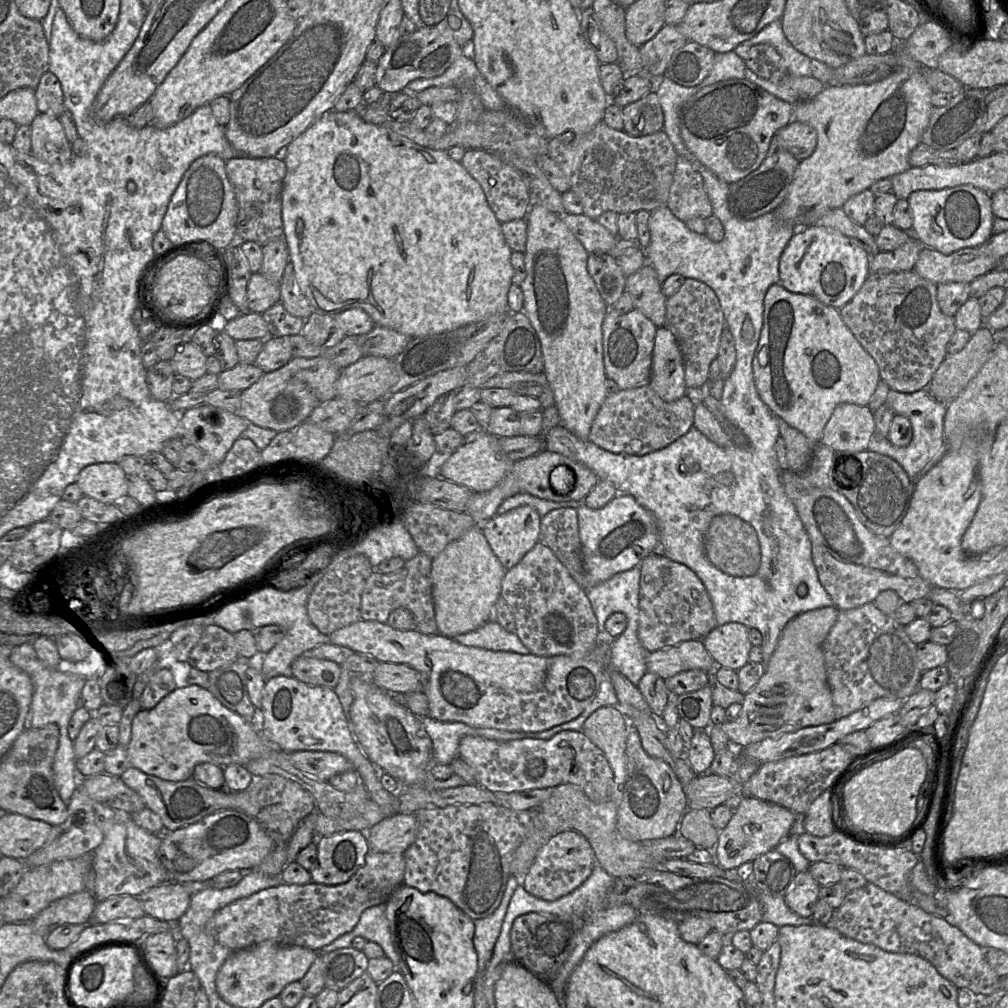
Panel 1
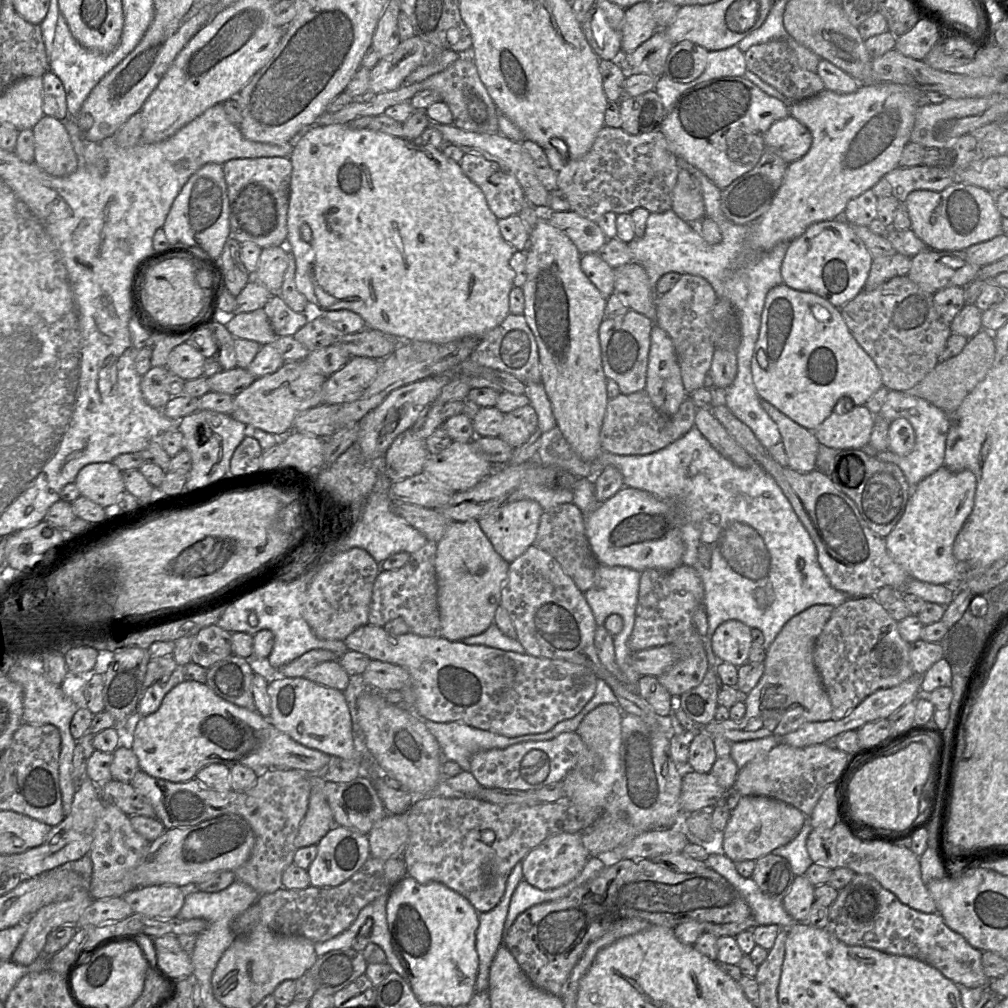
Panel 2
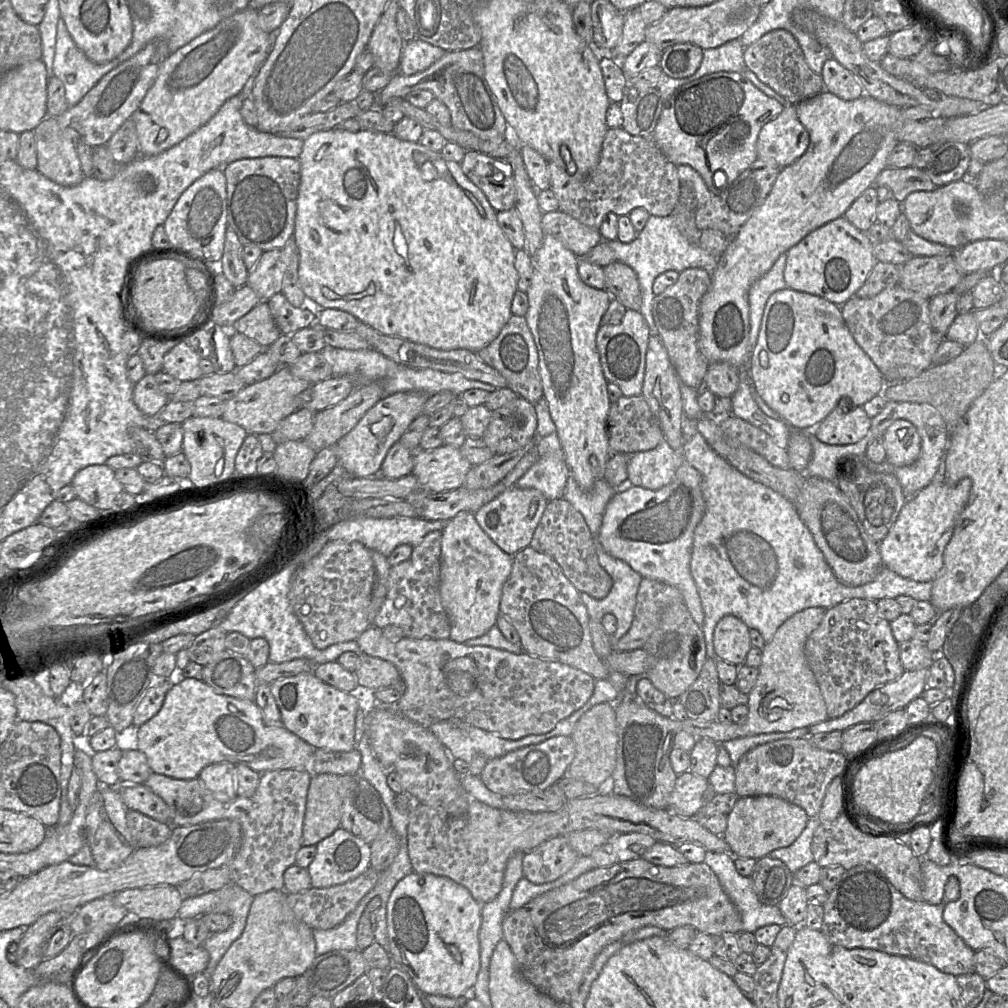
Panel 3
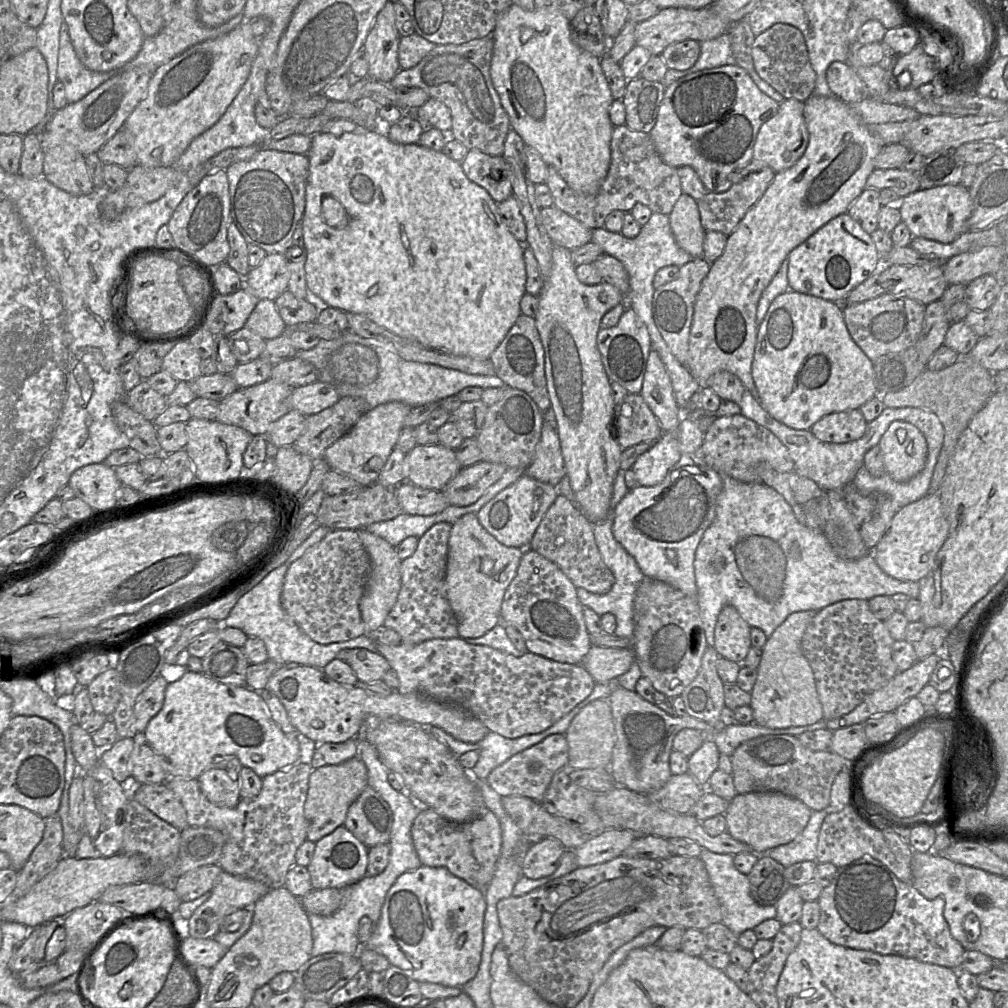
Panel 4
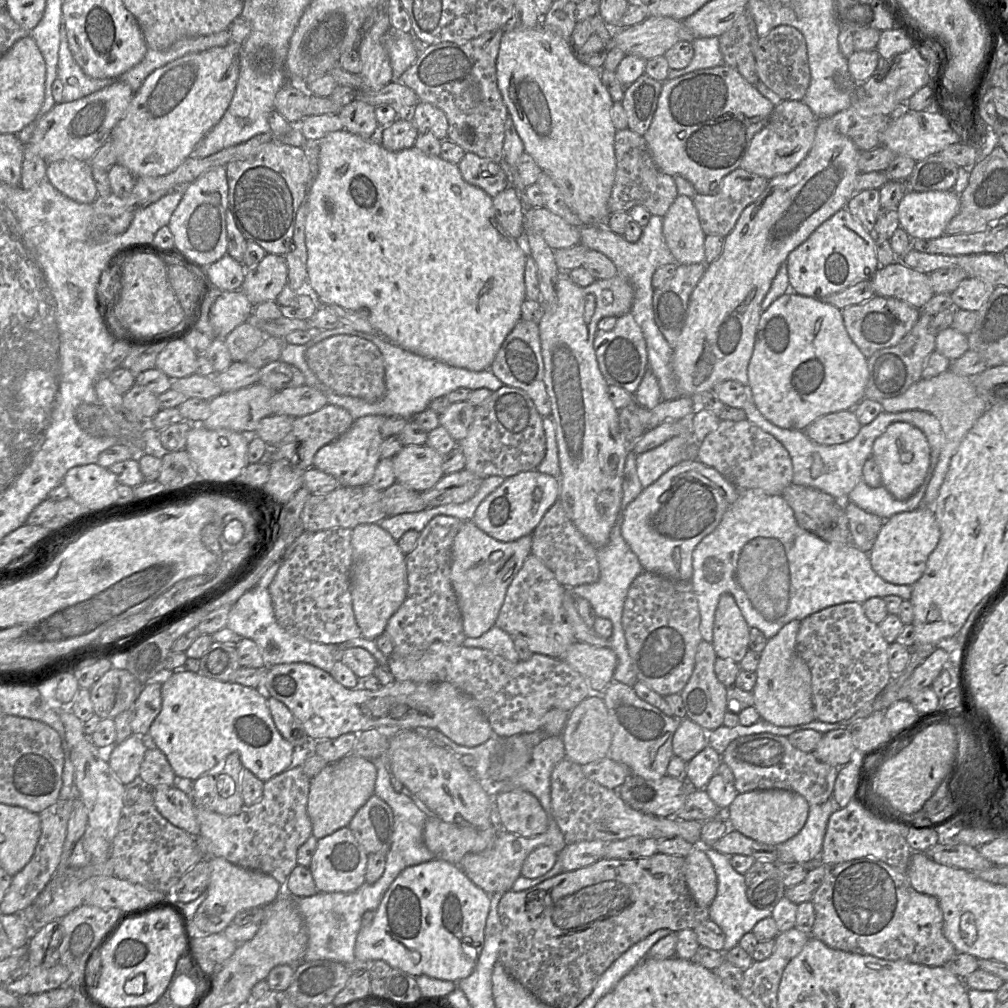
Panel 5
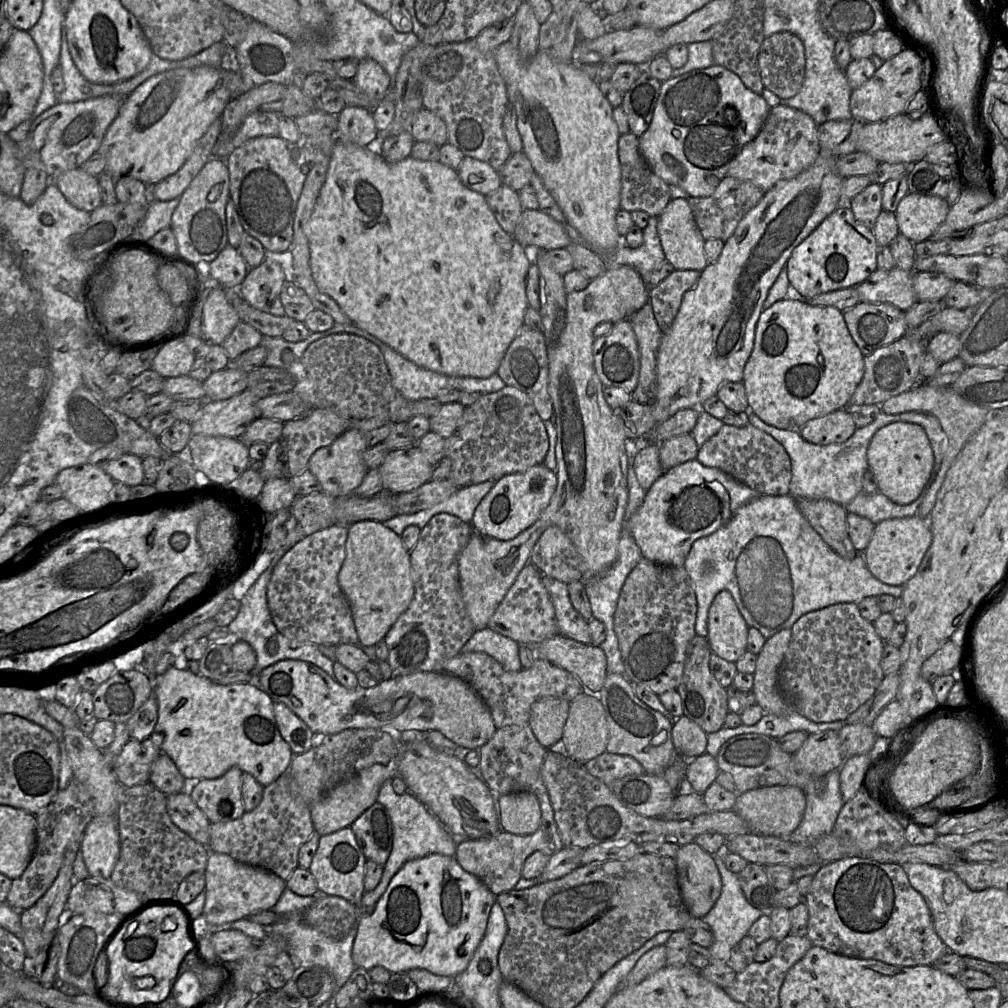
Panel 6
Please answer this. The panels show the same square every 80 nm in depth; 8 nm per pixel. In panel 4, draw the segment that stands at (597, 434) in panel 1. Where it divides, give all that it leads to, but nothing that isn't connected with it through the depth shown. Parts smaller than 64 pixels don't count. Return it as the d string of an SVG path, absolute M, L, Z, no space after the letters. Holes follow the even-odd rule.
M627 394L614 408L613 433L621 448L656 442L664 433L640 394Z

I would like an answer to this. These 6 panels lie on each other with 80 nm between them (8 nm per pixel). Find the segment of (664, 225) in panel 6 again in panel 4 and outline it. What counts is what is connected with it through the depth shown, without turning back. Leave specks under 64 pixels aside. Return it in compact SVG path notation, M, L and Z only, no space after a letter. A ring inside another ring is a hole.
M682 193L668 217L678 246L693 258L701 258L706 230L701 225L696 200Z

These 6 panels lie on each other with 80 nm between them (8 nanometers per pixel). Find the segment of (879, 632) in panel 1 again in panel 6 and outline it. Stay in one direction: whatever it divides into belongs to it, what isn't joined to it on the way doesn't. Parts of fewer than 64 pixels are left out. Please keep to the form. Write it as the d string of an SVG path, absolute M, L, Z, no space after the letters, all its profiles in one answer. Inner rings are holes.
M839 603L822 608L820 610L811 611L810 613L807 613L799 618L798 621L795 622L792 626L791 631L791 640L779 670L778 684L780 691L787 699L793 703L795 709L800 714L813 722L824 723L833 721L845 721L853 712L855 712L873 695L876 688L883 680L884 674L880 666L880 660L885 641L878 636L873 624L865 620L860 615L858 606L855 603Z

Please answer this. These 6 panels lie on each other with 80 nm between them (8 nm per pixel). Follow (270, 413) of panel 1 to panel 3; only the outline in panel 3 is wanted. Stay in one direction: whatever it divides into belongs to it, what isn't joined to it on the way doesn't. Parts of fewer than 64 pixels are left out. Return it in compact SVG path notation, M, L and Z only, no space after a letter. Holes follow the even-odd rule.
M280 366L270 377L246 384L225 403L222 418L243 427L248 434L272 434L290 414L306 405L307 390L311 383L294 376L287 366Z

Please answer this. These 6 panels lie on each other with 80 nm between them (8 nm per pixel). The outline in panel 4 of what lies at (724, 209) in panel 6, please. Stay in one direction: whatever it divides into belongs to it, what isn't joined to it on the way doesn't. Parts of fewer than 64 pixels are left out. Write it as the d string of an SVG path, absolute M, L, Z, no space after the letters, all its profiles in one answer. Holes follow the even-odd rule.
M751 160L748 165L736 169L729 175L731 186L722 193L706 193L696 200L700 222L704 230L722 232L729 236L746 212L760 199L776 172L764 162Z

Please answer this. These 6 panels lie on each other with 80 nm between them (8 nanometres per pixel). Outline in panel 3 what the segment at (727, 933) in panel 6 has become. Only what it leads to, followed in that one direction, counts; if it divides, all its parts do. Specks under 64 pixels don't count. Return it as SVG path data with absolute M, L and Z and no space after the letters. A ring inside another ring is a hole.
M706 851L704 862L715 873L722 888L739 910L743 932L754 933L767 925L786 924L777 905L766 905L759 901L751 876L744 877L737 872L735 856L729 851Z

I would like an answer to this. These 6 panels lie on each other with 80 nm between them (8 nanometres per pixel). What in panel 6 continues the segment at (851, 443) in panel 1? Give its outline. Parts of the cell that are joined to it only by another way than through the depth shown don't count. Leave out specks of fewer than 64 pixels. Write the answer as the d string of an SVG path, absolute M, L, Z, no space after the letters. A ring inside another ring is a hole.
M839 409L807 421L798 431L808 442L827 445L845 442L856 429L851 410Z

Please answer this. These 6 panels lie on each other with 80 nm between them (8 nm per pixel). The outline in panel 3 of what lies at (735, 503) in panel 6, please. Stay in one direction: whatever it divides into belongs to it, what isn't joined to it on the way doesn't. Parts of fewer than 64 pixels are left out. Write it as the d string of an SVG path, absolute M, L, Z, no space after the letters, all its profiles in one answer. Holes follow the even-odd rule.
M682 457L673 480L659 490L629 484L618 487L605 508L599 531L599 542L609 555L626 562L644 578L677 588L699 626L704 623L704 612L691 575L690 560L694 531L704 511L701 475Z

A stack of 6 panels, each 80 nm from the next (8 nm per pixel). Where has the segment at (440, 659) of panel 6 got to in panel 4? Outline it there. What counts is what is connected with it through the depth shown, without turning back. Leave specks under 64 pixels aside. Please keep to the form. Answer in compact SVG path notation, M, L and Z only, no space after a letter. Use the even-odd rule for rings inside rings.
M448 522L434 524L419 538L415 552L401 561L401 588L383 626L395 630L404 644L459 637L457 619L446 597L446 565L451 528L452 524Z

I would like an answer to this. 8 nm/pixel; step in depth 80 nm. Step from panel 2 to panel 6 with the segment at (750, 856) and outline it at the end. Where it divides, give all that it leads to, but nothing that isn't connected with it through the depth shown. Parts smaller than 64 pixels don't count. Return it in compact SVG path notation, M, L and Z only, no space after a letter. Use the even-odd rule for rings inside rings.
M796 786L758 787L738 794L733 810L746 822L750 833L788 838L800 825L806 809L806 794Z

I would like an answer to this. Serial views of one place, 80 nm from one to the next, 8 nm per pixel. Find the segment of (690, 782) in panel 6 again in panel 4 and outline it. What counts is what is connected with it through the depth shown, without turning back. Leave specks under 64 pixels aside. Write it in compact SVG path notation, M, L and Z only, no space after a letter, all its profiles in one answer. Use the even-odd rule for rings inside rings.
M712 739L688 757L688 772L702 786L707 787L711 775L718 769L720 752Z

